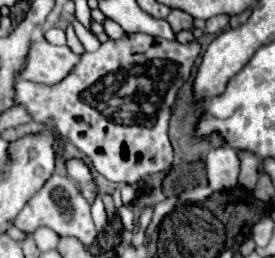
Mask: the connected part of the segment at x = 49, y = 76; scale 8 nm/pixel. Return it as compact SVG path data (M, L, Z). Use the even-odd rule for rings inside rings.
M42 38L30 44L28 64L24 72L20 72L20 78L52 86L64 80L78 60L80 56L74 54L68 46L54 46Z

